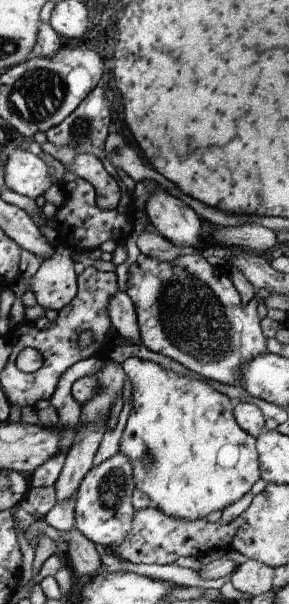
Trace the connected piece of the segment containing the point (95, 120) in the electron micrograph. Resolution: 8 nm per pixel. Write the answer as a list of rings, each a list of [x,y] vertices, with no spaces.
[[[98,85],[98,88],[94,88],[84,100],[79,102],[74,112],[71,112],[68,116],[64,117],[64,120],[50,128],[45,132],[47,140],[51,144],[58,145],[59,147],[69,146],[72,147],[76,153],[86,153],[94,155],[104,162],[104,168],[116,176],[115,166],[112,166],[112,162],[106,156],[105,142],[108,138],[108,126],[110,126],[110,108],[106,106],[106,98],[104,96],[103,87]]]

